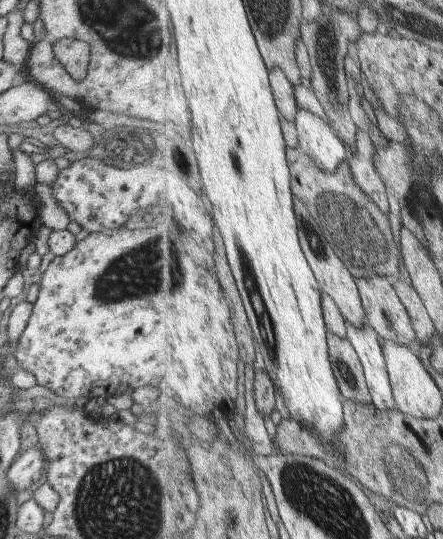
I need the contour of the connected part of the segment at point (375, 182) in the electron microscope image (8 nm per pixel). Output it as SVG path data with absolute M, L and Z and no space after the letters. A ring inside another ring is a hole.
M357 130L357 144L359 144L359 154L350 153L345 159L348 164L351 176L355 185L359 184L361 190L374 201L379 209L387 214L389 212L389 202L387 202L387 190L383 185L383 180L379 177L374 168L375 144L365 130Z

